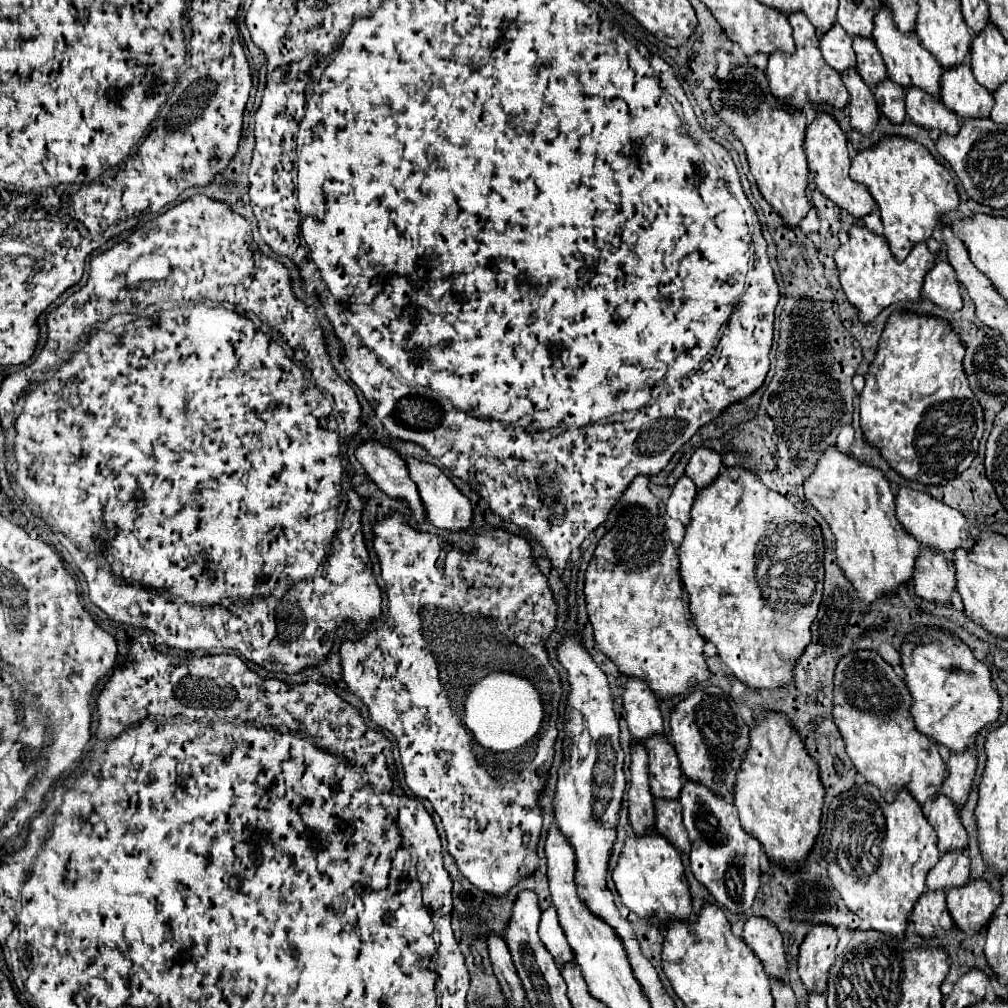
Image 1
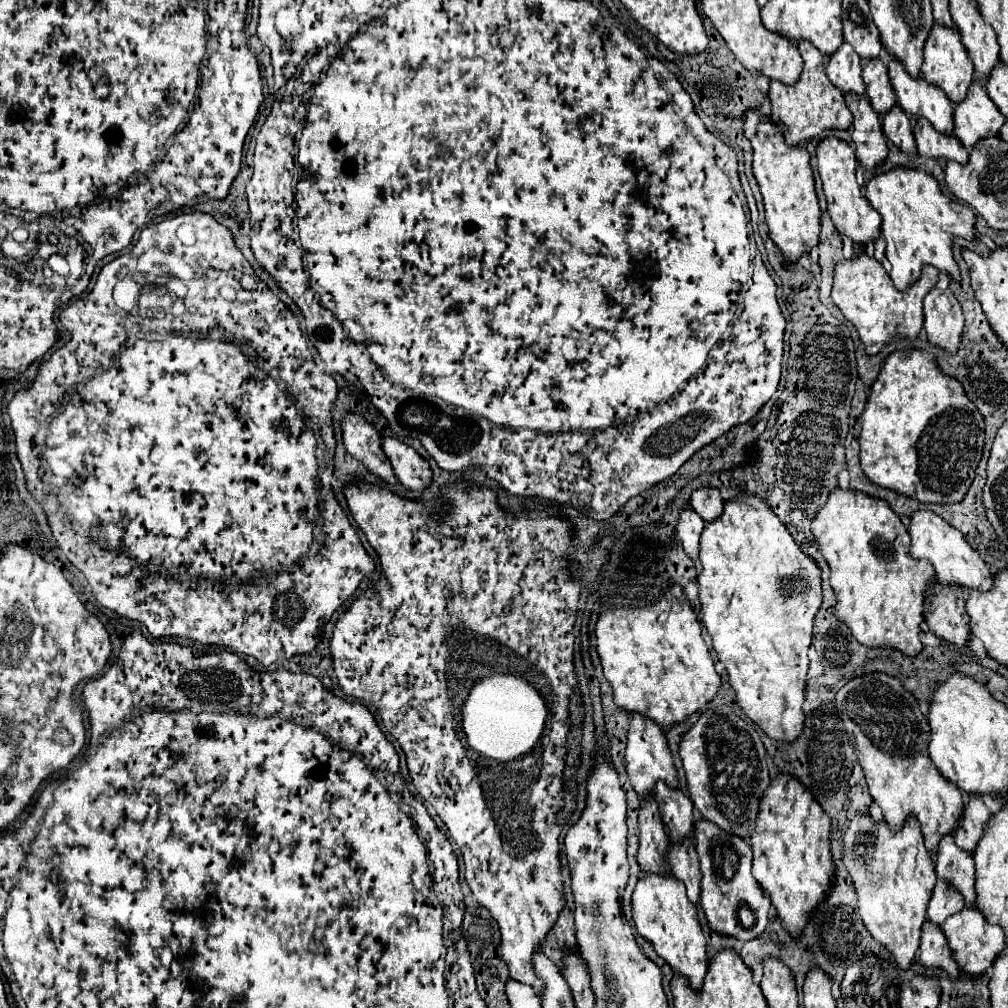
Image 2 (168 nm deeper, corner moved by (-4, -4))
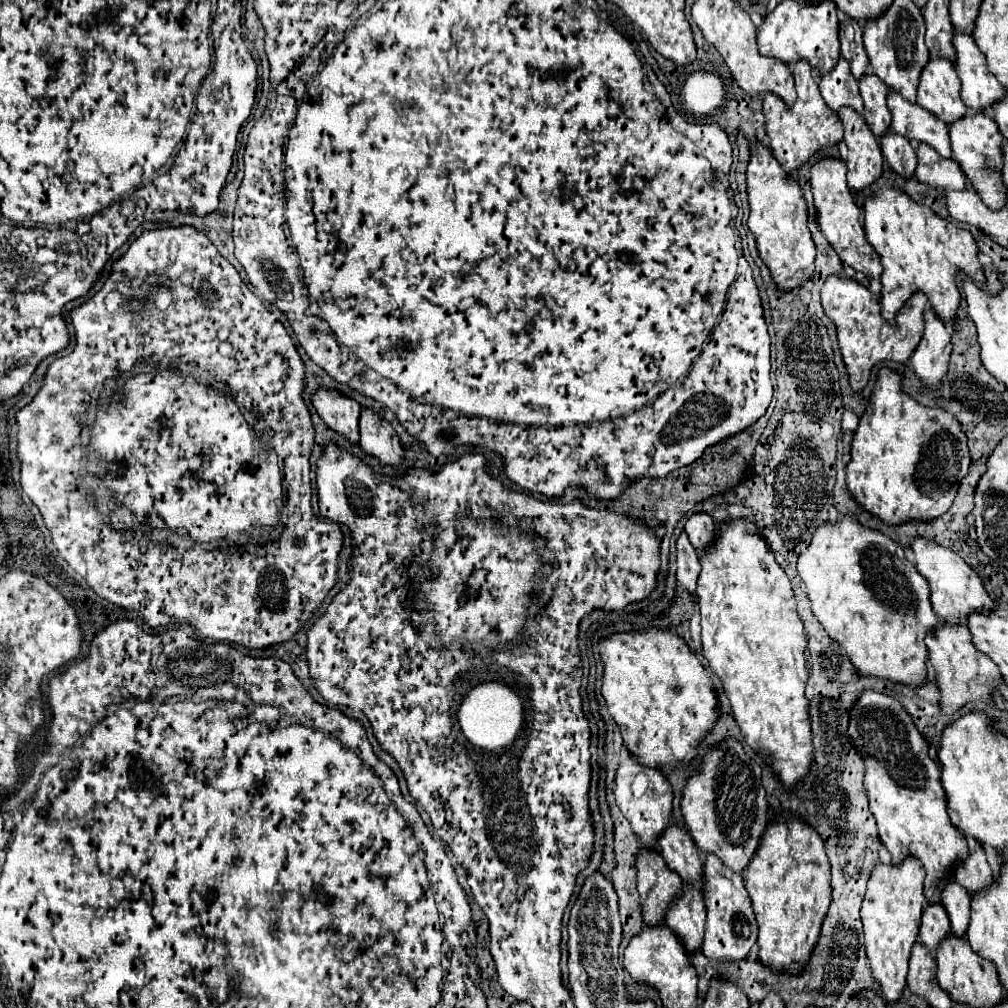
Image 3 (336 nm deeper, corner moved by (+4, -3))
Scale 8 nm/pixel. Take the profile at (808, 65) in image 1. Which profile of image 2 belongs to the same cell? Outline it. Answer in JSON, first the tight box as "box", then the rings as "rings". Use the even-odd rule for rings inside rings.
{"box":[769,42,853,146],"rings":[[[801,42],[797,48],[805,62],[799,82],[793,86],[787,86],[777,80],[771,80],[771,90],[769,90],[769,100],[773,104],[771,120],[775,124],[785,126],[783,136],[789,146],[799,146],[803,142],[809,142],[809,140],[817,138],[823,130],[831,130],[831,128],[845,130],[853,124],[853,116],[845,104],[843,94],[829,82],[829,78],[825,74],[823,54],[811,42]]]}

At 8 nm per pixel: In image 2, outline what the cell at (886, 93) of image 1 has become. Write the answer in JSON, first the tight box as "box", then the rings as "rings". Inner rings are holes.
{"box":[883,106,917,156],"rings":[[[895,106],[883,116],[883,132],[901,152],[905,152],[907,156],[917,156],[911,120],[905,112],[901,112],[899,106]]]}

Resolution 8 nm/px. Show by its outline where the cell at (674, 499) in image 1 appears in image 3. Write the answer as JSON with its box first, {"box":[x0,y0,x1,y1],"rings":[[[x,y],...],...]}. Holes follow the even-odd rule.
{"box":[677,533,701,595],"rings":[[[681,533],[677,539],[677,581],[691,593],[695,595],[695,581],[701,571],[699,557],[695,547],[691,545],[687,533]]]}

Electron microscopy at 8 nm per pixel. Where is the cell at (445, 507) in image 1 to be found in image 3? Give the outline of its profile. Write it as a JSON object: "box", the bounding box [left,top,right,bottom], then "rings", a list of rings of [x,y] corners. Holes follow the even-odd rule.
{"box":[359,409,405,467],"rings":[[[361,409],[361,441],[359,447],[381,461],[383,465],[397,467],[405,459],[405,451],[393,427],[371,409]]]}

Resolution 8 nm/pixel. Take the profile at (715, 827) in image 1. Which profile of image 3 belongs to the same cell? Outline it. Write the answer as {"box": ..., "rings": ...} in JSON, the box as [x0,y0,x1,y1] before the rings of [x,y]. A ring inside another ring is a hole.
{"box":[703,853,757,961],"rings":[[[713,853],[705,857],[703,877],[705,877],[703,899],[705,899],[705,909],[707,909],[703,953],[709,959],[719,959],[719,961],[737,961],[737,959],[747,957],[749,949],[757,941],[757,921],[755,921],[751,899],[743,885],[743,877],[731,867],[727,867]]]}

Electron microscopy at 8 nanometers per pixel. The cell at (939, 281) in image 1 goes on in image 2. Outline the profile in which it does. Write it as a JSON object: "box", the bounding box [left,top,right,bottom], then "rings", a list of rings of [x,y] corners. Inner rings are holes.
{"box":[923,288,963,354],"rings":[[[933,288],[933,292],[929,292],[925,296],[923,308],[925,308],[927,340],[933,346],[937,346],[949,354],[957,352],[959,342],[961,342],[961,332],[963,332],[963,312],[961,312],[959,302],[951,294],[951,290]],[[943,296],[947,296],[949,300],[944,299]],[[950,302],[951,310],[949,310]],[[935,306],[939,312],[935,310]],[[948,310],[947,314],[941,314],[941,312]]]}

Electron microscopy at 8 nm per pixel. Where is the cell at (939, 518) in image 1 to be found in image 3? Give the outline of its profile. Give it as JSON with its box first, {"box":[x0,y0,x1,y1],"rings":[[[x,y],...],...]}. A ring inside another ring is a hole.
{"box":[911,537,995,623],"rings":[[[915,537],[915,541],[911,543],[911,549],[915,555],[917,571],[931,585],[931,603],[933,603],[933,611],[939,615],[939,619],[951,621],[951,623],[957,623],[957,621],[963,623],[963,619],[969,613],[987,613],[993,609],[995,601],[987,595],[981,577],[951,547],[945,547],[933,539]]]}

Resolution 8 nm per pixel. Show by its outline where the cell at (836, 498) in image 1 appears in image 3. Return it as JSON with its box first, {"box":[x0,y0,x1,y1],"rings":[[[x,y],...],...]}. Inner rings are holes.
{"box":[797,515,939,687],"rings":[[[845,515],[843,519],[819,525],[807,551],[799,553],[797,571],[813,603],[813,615],[825,627],[829,637],[845,647],[849,659],[863,675],[877,675],[911,687],[923,683],[927,677],[925,657],[929,655],[923,639],[927,631],[939,623],[939,617],[929,603],[931,589],[927,579],[917,573],[911,561],[907,561],[903,547],[885,533],[865,527],[855,515]]]}

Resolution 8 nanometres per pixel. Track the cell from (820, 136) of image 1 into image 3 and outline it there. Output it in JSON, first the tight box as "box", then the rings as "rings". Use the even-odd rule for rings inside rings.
{"box":[809,157,883,277],"rings":[[[823,157],[811,167],[809,183],[813,187],[819,229],[825,235],[825,239],[831,243],[831,247],[837,251],[841,261],[851,265],[855,271],[863,271],[867,277],[881,275],[883,267],[881,267],[879,255],[875,253],[875,249],[865,237],[863,223],[861,223],[861,209],[855,205],[851,189],[847,185],[847,163],[843,159]]]}

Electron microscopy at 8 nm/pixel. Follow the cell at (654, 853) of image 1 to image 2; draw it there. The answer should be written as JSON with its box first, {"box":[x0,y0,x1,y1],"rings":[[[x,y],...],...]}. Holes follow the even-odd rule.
{"box":[633,874,707,990],"rings":[[[647,874],[637,882],[633,892],[633,922],[641,938],[645,938],[657,956],[661,956],[675,974],[683,976],[693,990],[701,990],[703,978],[707,974],[707,954],[705,936],[697,920],[697,908],[689,902],[683,882],[673,876]]]}

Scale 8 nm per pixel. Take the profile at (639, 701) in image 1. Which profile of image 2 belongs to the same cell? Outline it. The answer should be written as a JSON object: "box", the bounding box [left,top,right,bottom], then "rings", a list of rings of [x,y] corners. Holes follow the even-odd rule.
{"box":[625,714,679,800],"rings":[[[641,714],[631,716],[631,728],[629,728],[627,750],[625,750],[625,770],[627,770],[629,782],[633,786],[633,792],[641,800],[655,794],[657,780],[663,780],[669,788],[677,788],[677,784],[679,784],[677,770],[673,766],[673,758],[671,758],[665,734],[661,732],[661,728],[653,720],[649,720],[649,718],[641,716]]]}

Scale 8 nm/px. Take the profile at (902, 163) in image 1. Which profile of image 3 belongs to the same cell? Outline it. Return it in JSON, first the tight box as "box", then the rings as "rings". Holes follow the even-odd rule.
{"box":[863,187,985,323],"rings":[[[883,187],[867,197],[863,205],[863,217],[867,239],[875,247],[883,265],[881,307],[885,319],[895,323],[895,311],[903,307],[911,293],[923,291],[929,297],[935,313],[943,321],[953,323],[961,301],[955,283],[957,271],[973,277],[979,285],[985,281],[983,269],[977,261],[977,243],[971,231],[955,225],[953,221],[945,221],[933,209],[913,201],[903,189],[897,187]]]}

